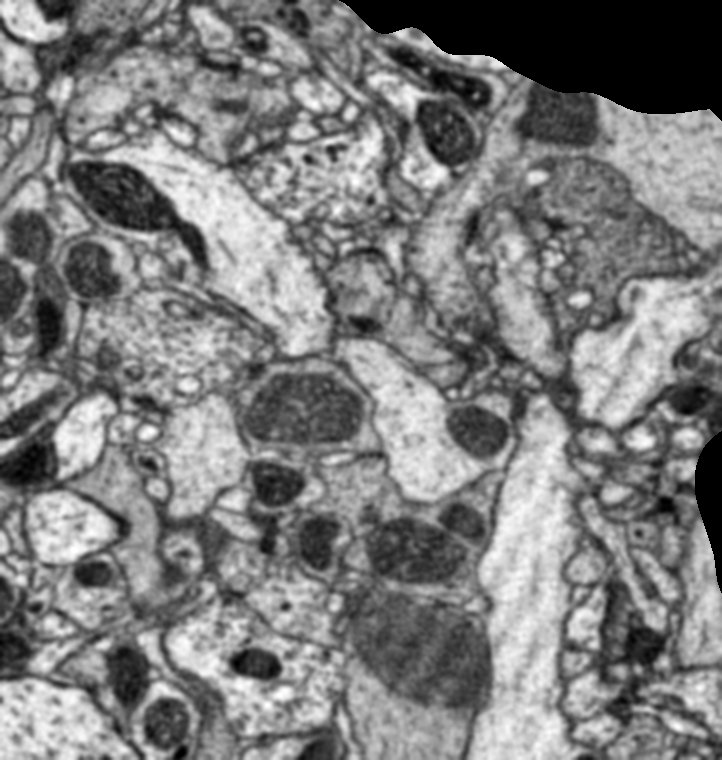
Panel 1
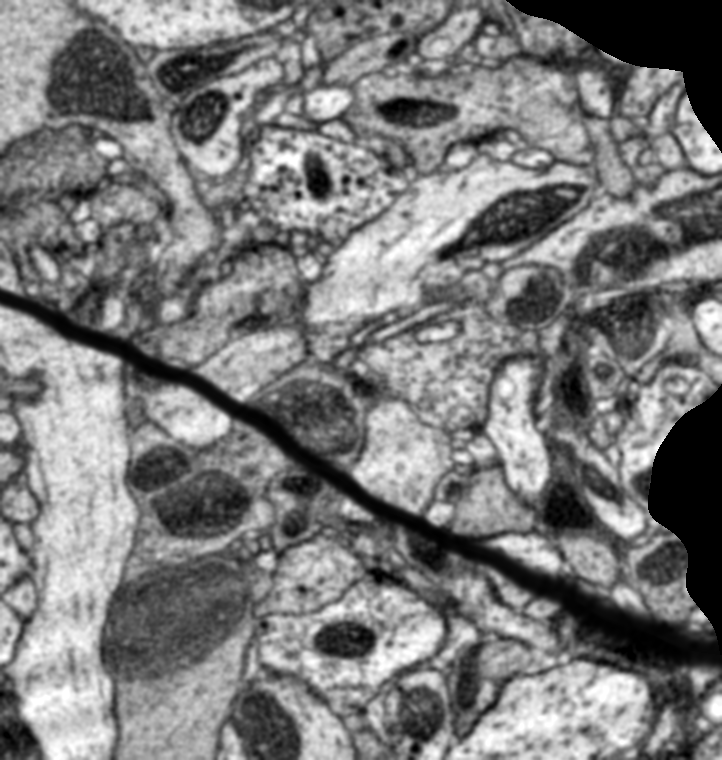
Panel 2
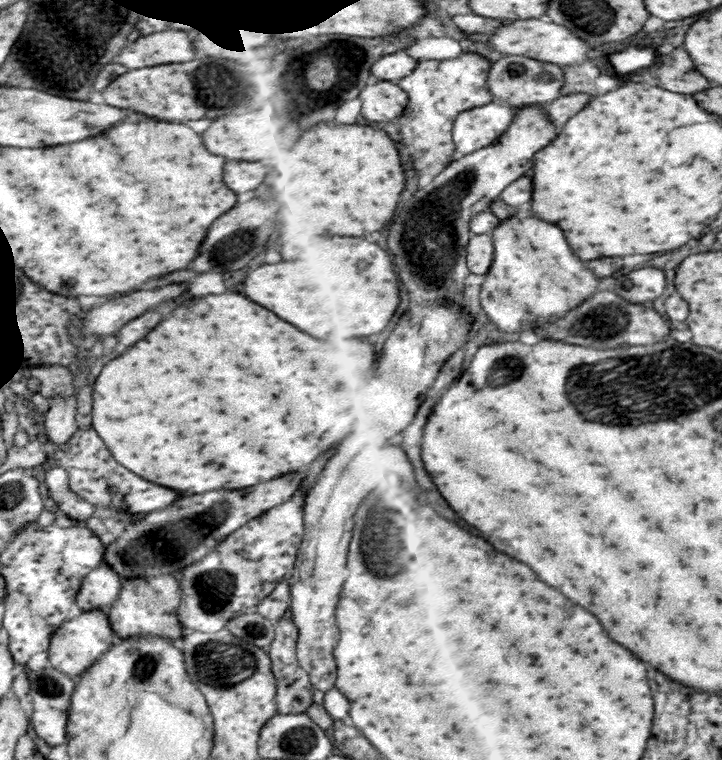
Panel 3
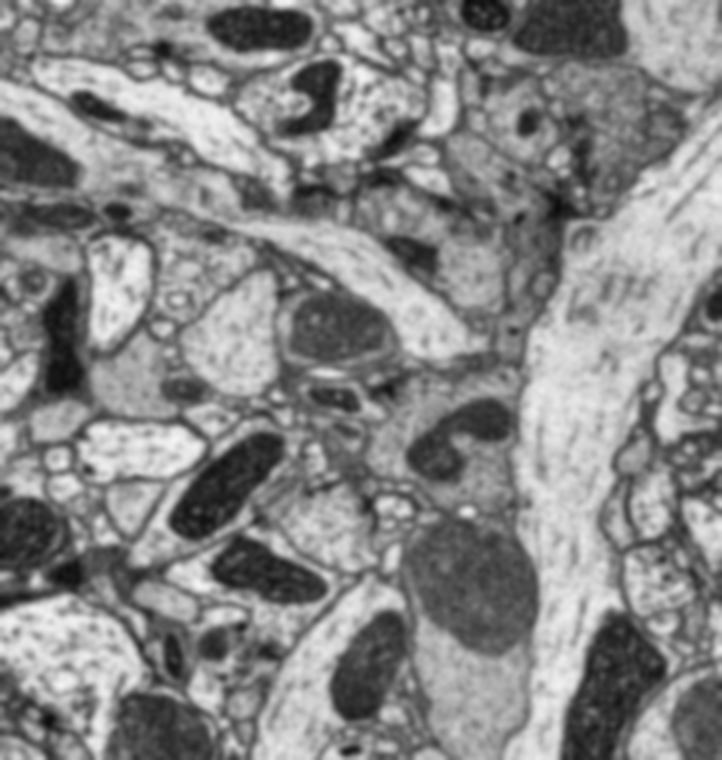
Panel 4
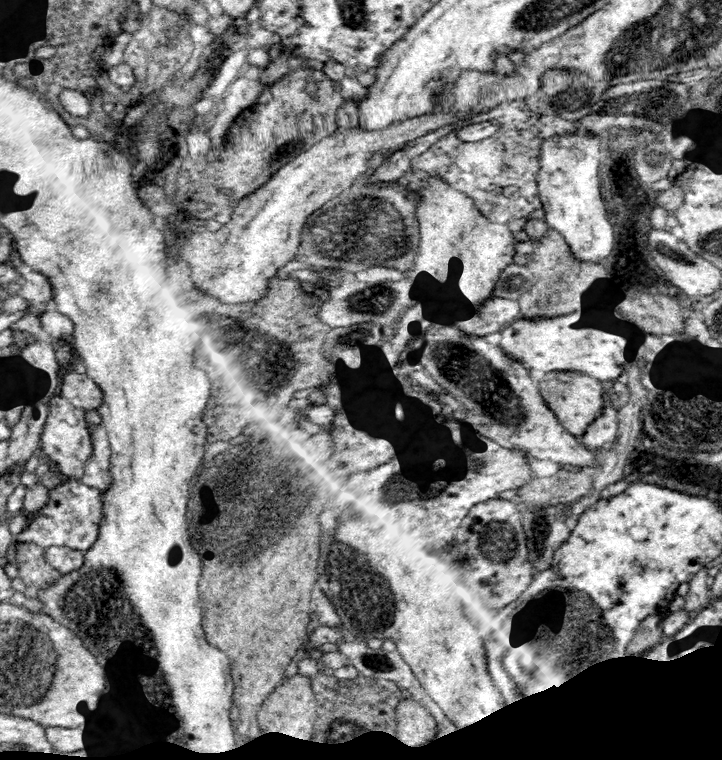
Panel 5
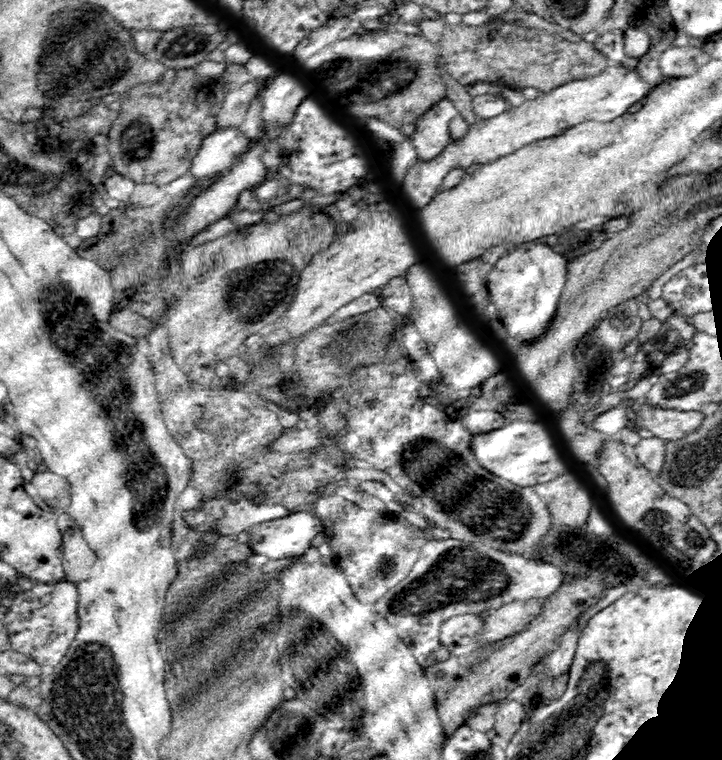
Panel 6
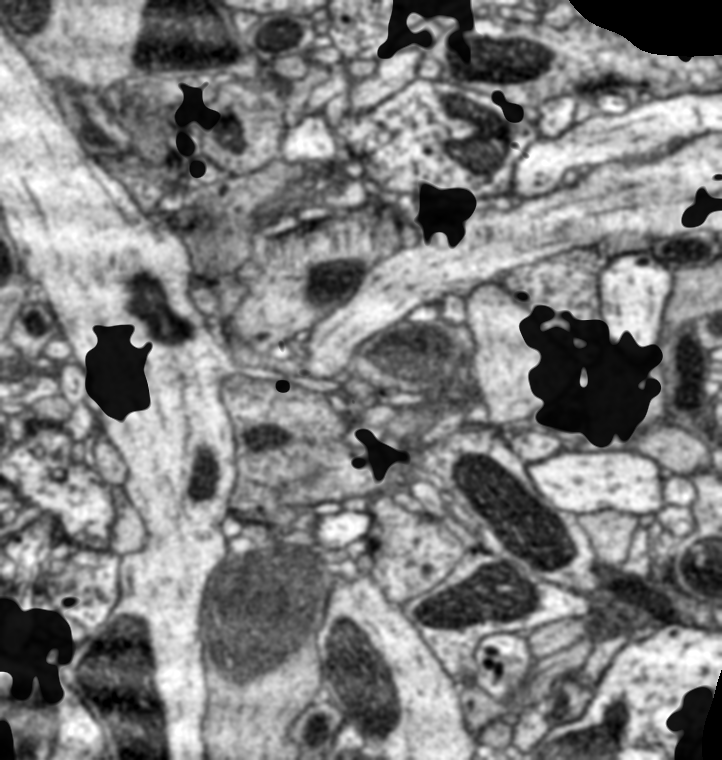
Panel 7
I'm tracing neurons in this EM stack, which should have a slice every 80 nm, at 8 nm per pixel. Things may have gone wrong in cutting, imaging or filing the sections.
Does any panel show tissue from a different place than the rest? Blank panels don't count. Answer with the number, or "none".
3

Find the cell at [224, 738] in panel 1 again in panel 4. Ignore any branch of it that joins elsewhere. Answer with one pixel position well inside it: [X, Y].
[243, 705]

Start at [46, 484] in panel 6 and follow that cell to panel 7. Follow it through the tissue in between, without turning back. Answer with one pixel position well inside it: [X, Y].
[108, 463]

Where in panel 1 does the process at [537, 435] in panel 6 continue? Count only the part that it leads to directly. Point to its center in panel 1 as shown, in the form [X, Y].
[60, 527]

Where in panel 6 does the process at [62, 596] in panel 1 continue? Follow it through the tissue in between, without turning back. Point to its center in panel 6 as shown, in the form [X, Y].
[569, 495]

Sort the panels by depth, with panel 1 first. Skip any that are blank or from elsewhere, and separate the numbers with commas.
1, 2, 5, 4, 7, 6

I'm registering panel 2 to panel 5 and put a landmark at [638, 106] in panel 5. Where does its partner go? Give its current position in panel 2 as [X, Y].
[597, 318]

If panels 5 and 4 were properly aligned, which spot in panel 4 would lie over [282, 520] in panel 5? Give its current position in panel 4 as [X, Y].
[437, 599]

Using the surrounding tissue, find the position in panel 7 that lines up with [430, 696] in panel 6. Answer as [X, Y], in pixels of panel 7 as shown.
[454, 708]

